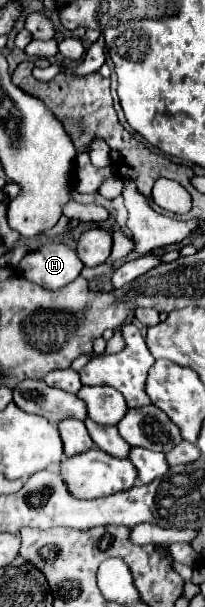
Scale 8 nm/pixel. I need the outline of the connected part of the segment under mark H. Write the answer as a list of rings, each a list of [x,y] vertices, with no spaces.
[[[52,242],[30,252],[20,262],[18,272],[26,280],[46,290],[60,290],[66,284],[74,282],[80,276],[82,268],[84,264],[70,246],[62,242]]]

